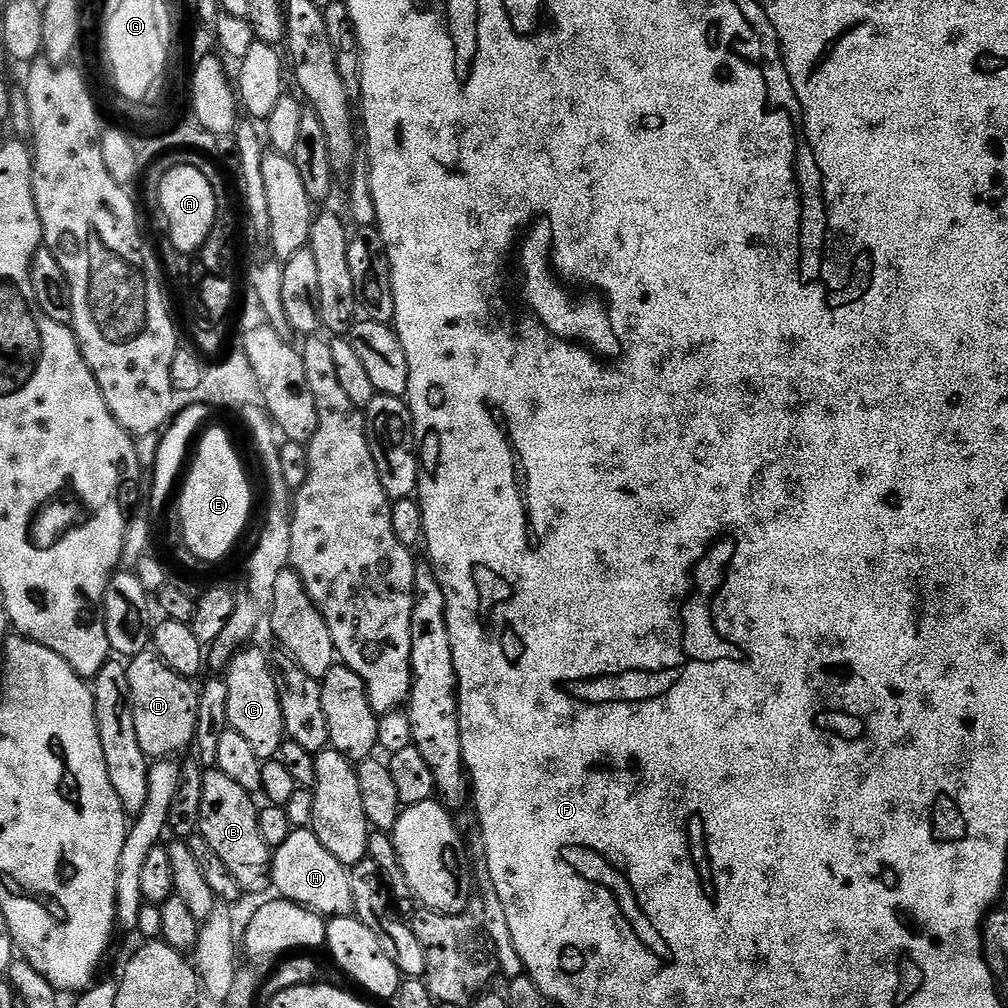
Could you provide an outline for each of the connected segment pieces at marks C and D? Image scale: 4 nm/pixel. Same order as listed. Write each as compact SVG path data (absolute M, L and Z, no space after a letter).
M245 646L233 656L223 677L226 686L226 714L228 727L234 729L246 742L250 742L254 754L262 762L268 762L279 753L286 739L281 706L276 693L276 678L269 657L260 648Z
M145 650L127 661L128 703L132 706L134 734L145 756L153 761L179 757L179 752L192 748L196 733L197 689L192 689L193 681L180 676L170 666L160 661L155 651Z

